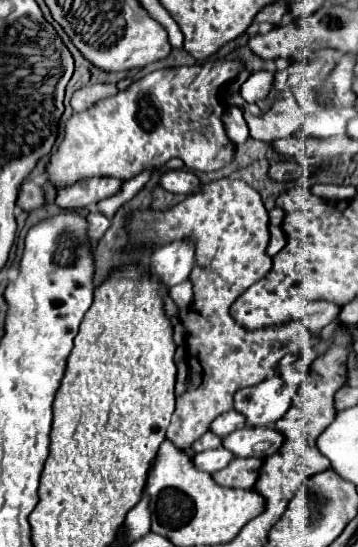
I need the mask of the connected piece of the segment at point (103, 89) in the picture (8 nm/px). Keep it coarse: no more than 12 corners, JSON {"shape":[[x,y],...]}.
{"shape":[[89,85],[75,91],[71,105],[79,113],[119,93],[115,85]]}

